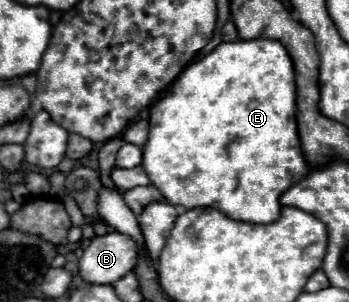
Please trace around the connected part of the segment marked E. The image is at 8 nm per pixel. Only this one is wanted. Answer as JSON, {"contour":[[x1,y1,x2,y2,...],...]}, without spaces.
{"contour":[[256,38,256,40,236,40,236,42,222,42,216,46,208,56,202,60,190,64,180,78,174,82,174,86,164,94,162,100,152,104,150,108,150,134,148,142,142,148,144,160,142,166,150,178,150,182,162,192,162,196,174,204,184,208,218,208,224,214,228,214,234,220,242,222,254,222,254,224,270,224,272,220,280,218,280,196,294,184,298,184,302,178,308,176,308,162,304,160,304,154,300,152,300,138,296,132,296,76,292,68,292,60,288,56,288,50,278,40,268,38]]}

